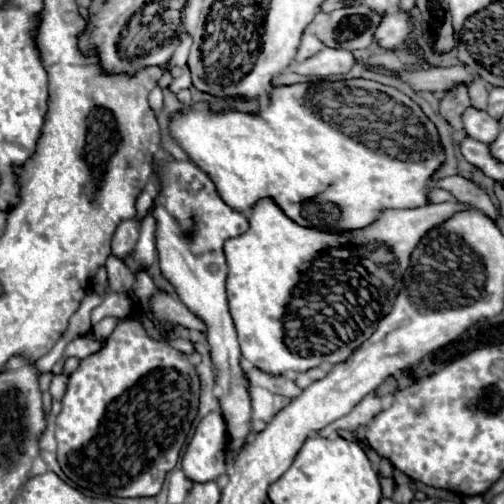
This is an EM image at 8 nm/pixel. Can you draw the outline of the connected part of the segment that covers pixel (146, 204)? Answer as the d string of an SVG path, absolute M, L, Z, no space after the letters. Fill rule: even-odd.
M144 190L140 196L138 196L136 201L136 210L137 210L137 218L138 220L142 220L144 216L146 216L146 212L148 212L148 208L152 206L152 196L150 196L150 192L148 190Z

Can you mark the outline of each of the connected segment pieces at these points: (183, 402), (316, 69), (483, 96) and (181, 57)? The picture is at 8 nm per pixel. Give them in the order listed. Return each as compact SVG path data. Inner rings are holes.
M134 308L132 316L126 316L116 324L114 332L104 340L100 350L96 350L94 354L80 360L80 366L70 374L68 388L66 388L64 398L62 398L62 410L60 410L60 414L56 416L56 422L54 422L54 426L56 426L54 436L56 436L56 444L58 444L56 454L58 454L58 464L60 464L62 472L76 486L86 488L86 490L94 492L96 496L116 496L116 498L156 496L160 492L162 484L164 484L166 474L178 464L180 450L182 450L182 446L186 446L186 440L188 440L188 436L192 432L192 422L194 422L194 418L198 414L198 406L200 406L200 376L198 376L194 364L188 360L188 356L182 350L176 350L168 342L150 336L146 326L140 320L140 312L142 312L140 308Z
M322 48L316 56L304 60L302 64L294 66L294 72L314 78L330 78L338 74L346 74L356 64L352 52L344 52L340 48Z
M476 78L476 80L468 86L468 92L470 92L472 108L476 108L476 110L486 110L486 106L488 106L488 88L486 88L484 80L482 80L482 78Z
M187 34L186 38L180 41L169 64L173 62L174 66L186 66L192 42L192 37L189 34ZM175 61L177 65L175 64Z

